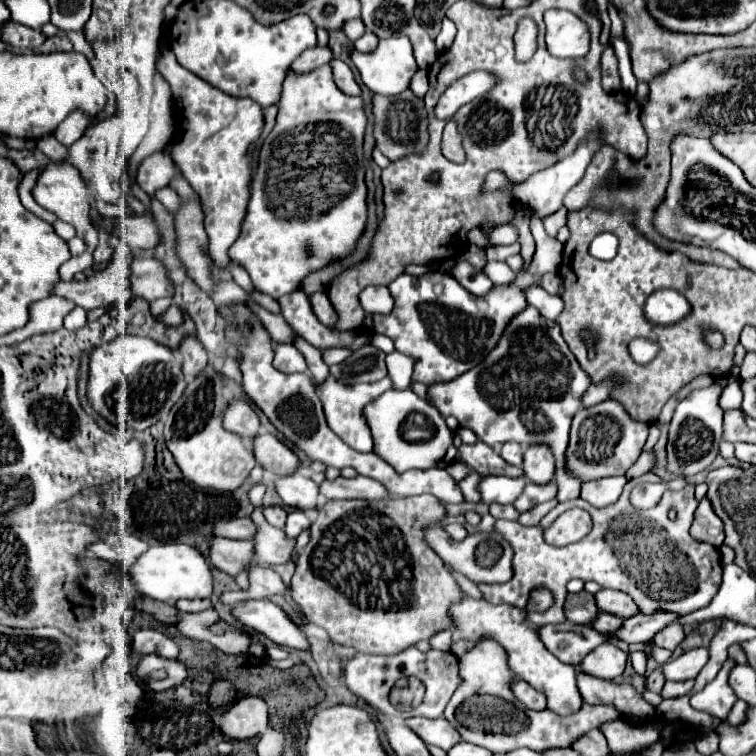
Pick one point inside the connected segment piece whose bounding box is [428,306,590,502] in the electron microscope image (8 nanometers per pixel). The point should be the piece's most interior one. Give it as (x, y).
(528, 388)

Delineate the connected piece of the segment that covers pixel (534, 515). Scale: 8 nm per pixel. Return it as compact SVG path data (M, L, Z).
M550 500L550 502L544 502L544 504L538 504L538 506L534 506L532 510L528 510L528 512L524 512L524 514L520 514L520 518L518 518L518 522L520 524L526 524L526 526L536 526L536 524L540 524L540 520L556 506L558 502L556 500Z

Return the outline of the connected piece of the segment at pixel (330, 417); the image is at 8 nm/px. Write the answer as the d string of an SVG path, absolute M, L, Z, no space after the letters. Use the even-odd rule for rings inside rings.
M328 376L328 380L324 380L324 384L316 384L316 390L320 394L320 400L322 400L322 406L324 406L324 414L326 414L326 420L328 420L328 426L330 430L340 438L344 440L350 448L358 450L358 452L372 452L372 434L368 430L368 424L362 416L362 408L376 400L382 392L390 390L392 388L392 380L386 376L384 380L376 382L376 384L354 384L354 386L344 386L340 382L336 382L334 376Z

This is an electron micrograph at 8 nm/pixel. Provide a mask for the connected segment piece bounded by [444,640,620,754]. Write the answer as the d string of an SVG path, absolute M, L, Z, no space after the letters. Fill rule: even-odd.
M496 640L482 642L468 654L458 658L460 668L460 686L452 694L444 718L460 732L464 742L478 744L488 748L490 752L504 754L518 748L532 748L536 752L546 752L552 748L570 748L574 740L584 736L586 732L600 728L606 722L620 720L620 712L612 708L612 704L584 704L580 712L570 716L558 716L552 710L530 710L512 694L510 686L518 680L518 676L508 668L508 656Z

